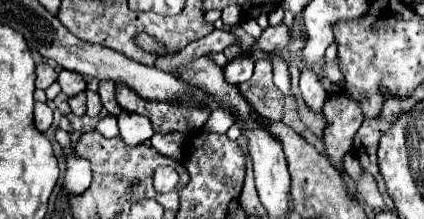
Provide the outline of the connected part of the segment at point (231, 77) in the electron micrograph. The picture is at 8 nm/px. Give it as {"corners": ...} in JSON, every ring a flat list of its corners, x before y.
{"corners":[[248,53,244,57,238,57,236,61,230,61,224,71,226,71,226,81,228,83,240,85,240,83,248,81,252,77,252,71,254,71,254,55]]}

